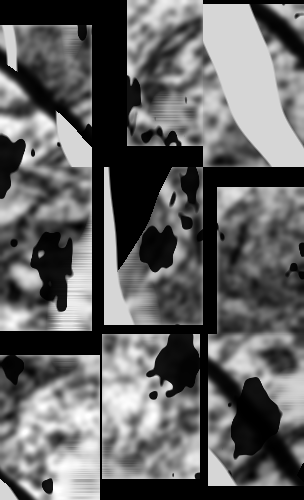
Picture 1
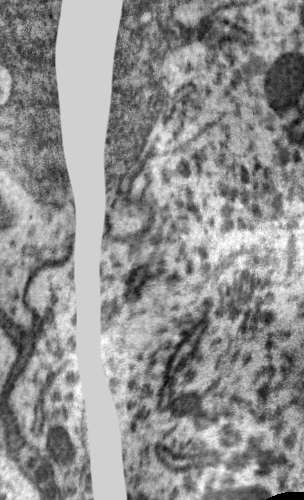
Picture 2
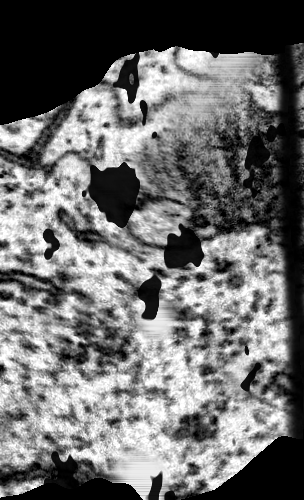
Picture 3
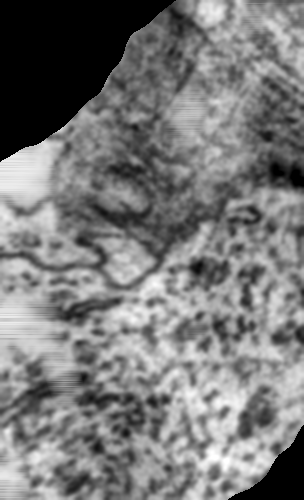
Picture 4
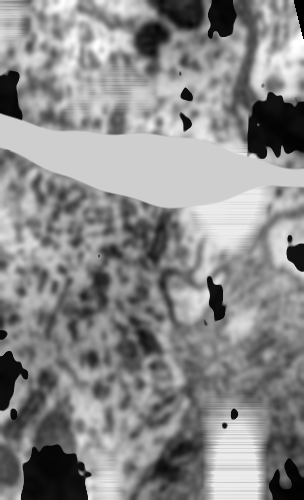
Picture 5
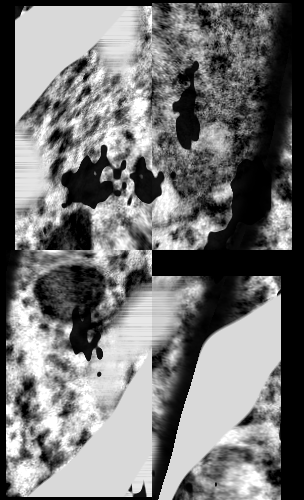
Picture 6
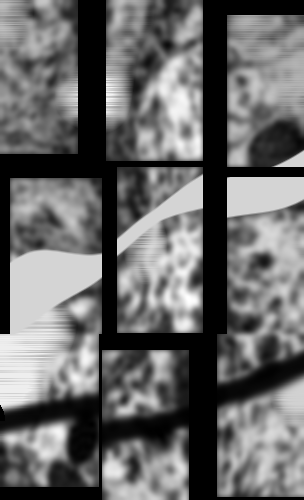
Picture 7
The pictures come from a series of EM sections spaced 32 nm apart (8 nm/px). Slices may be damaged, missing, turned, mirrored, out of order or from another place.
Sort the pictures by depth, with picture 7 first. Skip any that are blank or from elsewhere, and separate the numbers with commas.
7, 6, 5, 4, 3, 2, 1

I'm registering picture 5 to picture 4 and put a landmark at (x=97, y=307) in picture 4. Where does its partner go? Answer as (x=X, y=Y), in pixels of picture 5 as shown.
(x=156, y=245)

